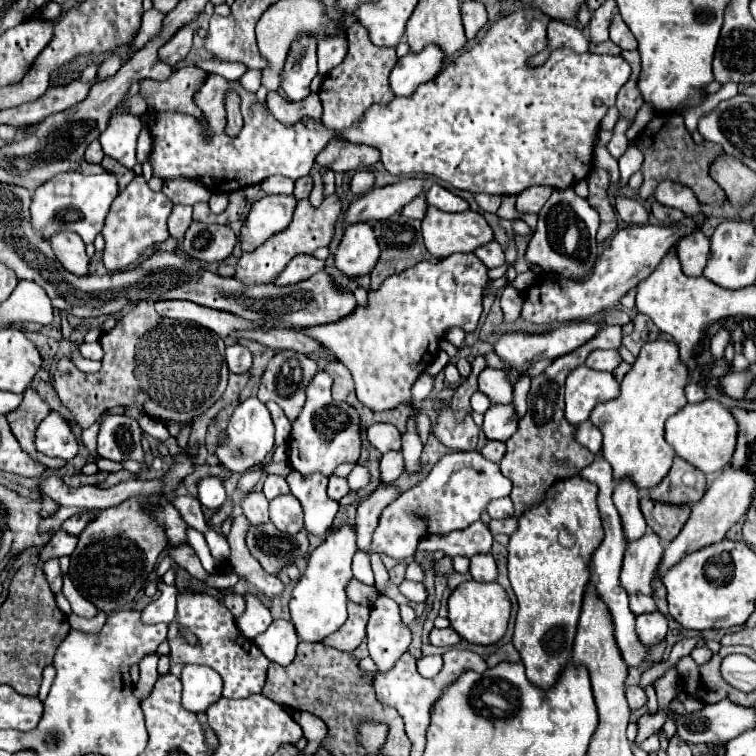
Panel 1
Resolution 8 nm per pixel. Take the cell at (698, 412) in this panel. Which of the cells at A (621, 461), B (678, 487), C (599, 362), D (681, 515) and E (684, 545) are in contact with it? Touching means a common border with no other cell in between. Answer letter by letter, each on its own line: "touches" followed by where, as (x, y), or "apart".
A: touches (664, 429)
B: touches (692, 465)
C: apart
D: apart
E: touches (721, 470)

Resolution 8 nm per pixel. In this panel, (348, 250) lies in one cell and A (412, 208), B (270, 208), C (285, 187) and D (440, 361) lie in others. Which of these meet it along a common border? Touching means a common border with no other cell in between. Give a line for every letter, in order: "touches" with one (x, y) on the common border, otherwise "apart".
A: apart
B: apart
C: apart
D: apart

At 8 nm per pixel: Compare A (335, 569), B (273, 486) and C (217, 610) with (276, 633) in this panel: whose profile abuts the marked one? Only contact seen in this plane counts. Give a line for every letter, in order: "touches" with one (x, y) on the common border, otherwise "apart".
A: touches (295, 630)
B: apart
C: touches (262, 652)

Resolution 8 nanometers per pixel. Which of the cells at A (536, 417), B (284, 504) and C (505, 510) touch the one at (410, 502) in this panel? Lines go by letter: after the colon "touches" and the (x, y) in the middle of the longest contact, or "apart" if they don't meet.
A: touches (506, 478)
B: apart
C: touches (495, 499)

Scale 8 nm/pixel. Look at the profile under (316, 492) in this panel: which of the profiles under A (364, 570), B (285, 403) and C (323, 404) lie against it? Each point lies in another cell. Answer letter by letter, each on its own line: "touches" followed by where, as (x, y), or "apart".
A: apart
B: apart
C: touches (310, 472)

